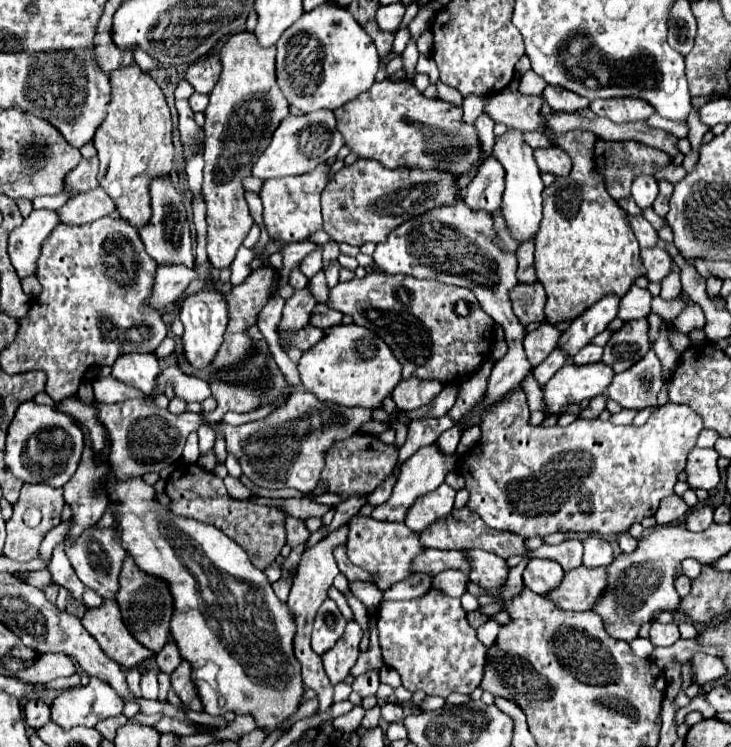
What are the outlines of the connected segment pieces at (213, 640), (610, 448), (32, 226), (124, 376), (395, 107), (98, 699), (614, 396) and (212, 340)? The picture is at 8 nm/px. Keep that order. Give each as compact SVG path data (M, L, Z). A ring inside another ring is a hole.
M111 476L105 478L105 490L111 500L113 516L123 532L123 546L133 554L137 566L153 576L161 576L169 582L171 594L175 598L175 612L171 618L171 636L179 644L183 660L189 660L193 668L201 668L207 662L219 666L217 686L209 686L203 680L197 682L201 694L203 710L211 716L225 714L229 710L237 714L253 714L261 730L275 730L289 718L303 696L303 680L299 662L293 656L293 634L295 626L291 614L283 602L277 600L265 574L257 570L247 552L227 538L219 528L203 524L191 518L173 516L167 508L155 504L153 486L145 484L141 478L127 482L117 482ZM115 502L121 502L117 508Z
M521 388L509 392L501 402L497 402L489 412L483 414L481 418L481 440L461 456L459 464L457 464L457 470L461 472L461 476L465 478L465 490L469 492L469 502L465 504L471 512L479 514L481 520L491 526L491 528L497 528L497 530L511 530L511 532L517 532L525 538L533 538L533 536L547 536L547 534L553 534L553 532L559 532L559 530L575 530L575 532L597 532L601 536L615 536L623 530L629 530L629 526L633 522L641 522L645 516L653 516L657 506L659 506L659 500L665 498L665 496L671 496L673 494L673 486L677 482L677 476L679 472L685 468L685 460L687 460L687 454L689 450L695 446L697 438L699 438L699 432L703 430L703 420L697 412L689 410L689 406L681 406L681 404L673 404L673 402L667 402L665 406L661 406L655 414L649 416L649 420L643 424L643 426L633 426L633 424L627 424L627 426L615 426L611 422L603 422L599 418L595 420L585 420L585 418L577 418L573 424L561 428L561 426L531 426L529 424L529 408L527 408L527 396Z
M41 208L31 210L17 230L9 234L9 258L15 266L19 278L35 274L35 262L39 258L41 242L59 224L59 212Z
M139 352L121 354L111 366L113 378L143 390L143 394L151 394L155 390L157 386L155 380L159 372L161 368L155 354L139 354Z
M385 78L381 82L375 82L369 94L361 94L357 102L347 102L341 108L341 114L335 112L335 118L339 124L339 132L345 138L349 150L355 152L359 158L377 160L385 168L441 170L441 172L451 172L453 176L465 176L485 158L475 126L463 122L463 110L439 98L431 98L431 100L425 98L409 80Z
M91 680L87 686L59 694L51 704L51 720L63 730L75 726L93 728L97 720L121 716L123 700L107 682Z
M651 348L637 364L613 378L607 396L623 408L643 410L647 406L657 406L661 384L661 362Z
M205 288L189 298L185 298L181 310L179 310L179 318L185 326L185 334L183 334L183 344L185 344L185 358L191 362L193 368L205 368L213 356L217 354L221 342L223 342L223 332L227 326L227 300L221 292L213 290L213 288Z

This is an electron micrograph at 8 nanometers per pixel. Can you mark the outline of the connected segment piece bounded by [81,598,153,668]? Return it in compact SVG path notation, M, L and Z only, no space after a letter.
M105 598L97 608L85 608L81 624L99 642L103 652L125 668L133 668L153 654L129 634L115 600Z

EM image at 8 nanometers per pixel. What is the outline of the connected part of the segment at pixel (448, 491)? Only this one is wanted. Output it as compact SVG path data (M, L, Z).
M441 484L437 490L427 492L425 496L419 496L413 502L413 506L407 510L405 524L417 532L429 528L433 522L437 522L453 510L453 498L455 490L447 484Z

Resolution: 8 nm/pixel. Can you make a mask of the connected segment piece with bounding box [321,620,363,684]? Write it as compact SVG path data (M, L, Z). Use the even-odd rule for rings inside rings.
M349 620L341 640L337 640L337 644L329 652L325 652L321 656L325 672L327 672L329 680L331 680L331 684L343 682L345 676L349 674L351 666L355 664L355 660L359 656L361 636L363 636L363 632L361 632L359 624L355 620Z

